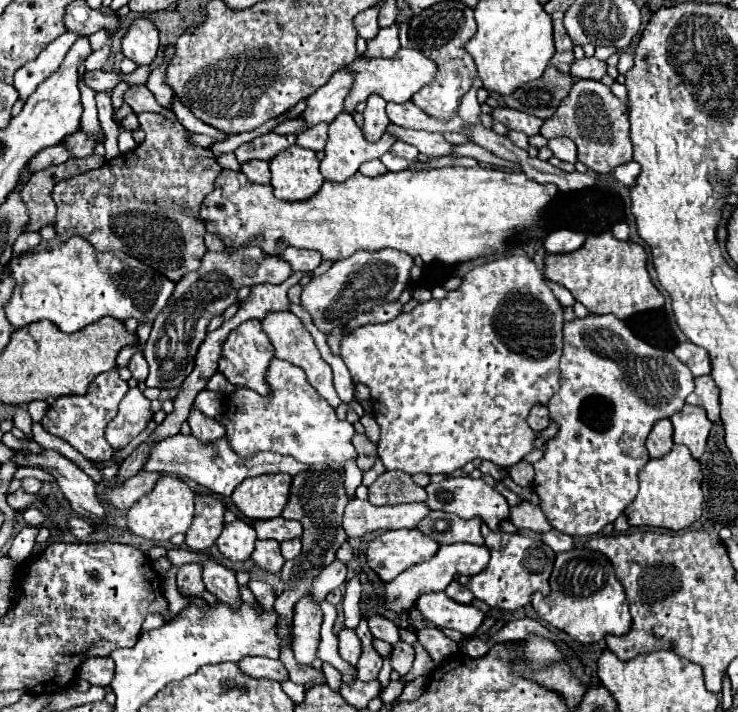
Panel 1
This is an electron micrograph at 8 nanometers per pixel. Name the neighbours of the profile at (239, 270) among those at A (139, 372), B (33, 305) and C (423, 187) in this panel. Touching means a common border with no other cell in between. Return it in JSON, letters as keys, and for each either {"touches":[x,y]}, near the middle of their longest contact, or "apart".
{"A":{"touches":[147,363]},"B":{"touches":[165,304]},"C":{"touches":[252,246]}}

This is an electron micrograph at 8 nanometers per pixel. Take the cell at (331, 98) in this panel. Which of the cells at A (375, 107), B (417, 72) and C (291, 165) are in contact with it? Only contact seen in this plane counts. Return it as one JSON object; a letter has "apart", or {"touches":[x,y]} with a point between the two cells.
{"A":"apart","B":{"touches":[351,86]},"C":"apart"}

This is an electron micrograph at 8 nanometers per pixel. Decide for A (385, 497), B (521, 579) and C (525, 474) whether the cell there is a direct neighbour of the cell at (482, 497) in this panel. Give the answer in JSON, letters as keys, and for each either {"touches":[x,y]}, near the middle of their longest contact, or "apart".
{"A":{"touches":[426,493]},"B":{"touches":[490,527]},"C":"apart"}

